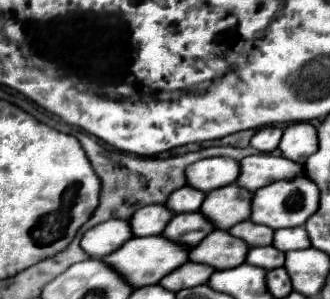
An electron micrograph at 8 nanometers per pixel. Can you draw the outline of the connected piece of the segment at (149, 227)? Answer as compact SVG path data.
M146 205L140 207L130 219L130 229L134 237L148 237L148 235L160 235L162 229L168 225L172 213L164 205Z

